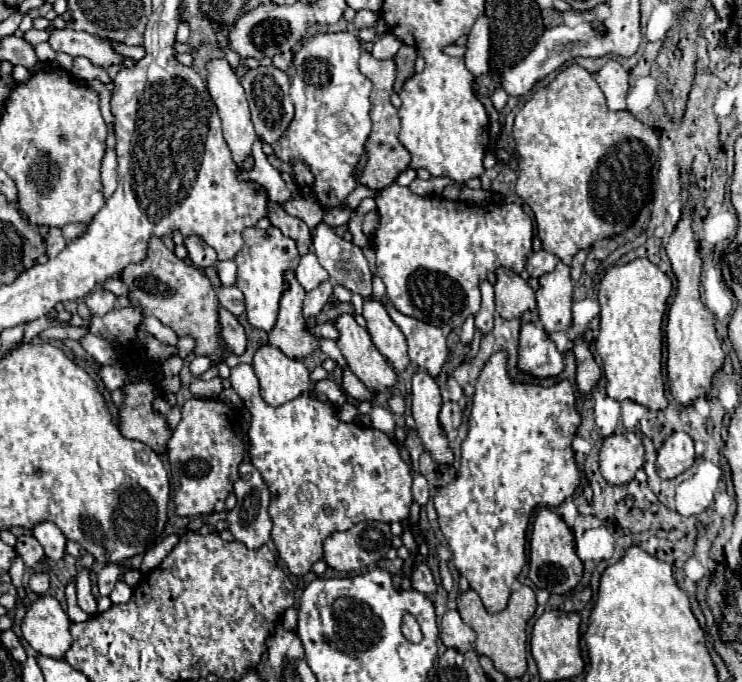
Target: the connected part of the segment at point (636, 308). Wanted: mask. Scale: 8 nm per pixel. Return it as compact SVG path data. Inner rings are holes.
M637 258L605 272L599 284L601 322L595 348L603 360L607 396L623 402L633 400L649 410L667 408L661 376L661 324L671 294L671 280L647 258Z

